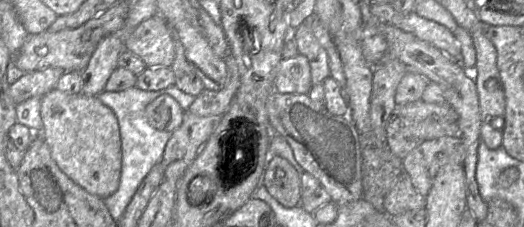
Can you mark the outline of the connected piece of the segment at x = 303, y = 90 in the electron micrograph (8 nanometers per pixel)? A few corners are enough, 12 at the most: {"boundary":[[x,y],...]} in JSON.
{"boundary":[[307,57],[280,61],[274,91],[308,94],[312,86]]}

